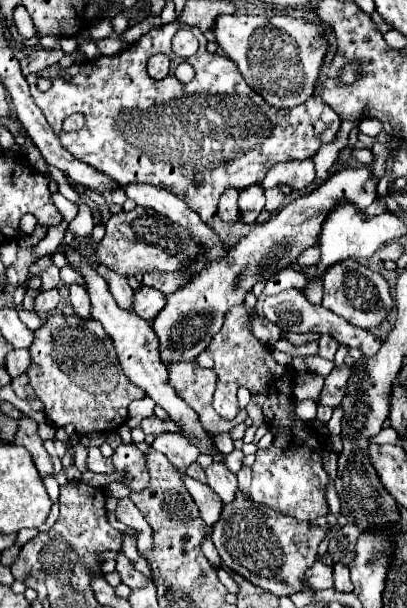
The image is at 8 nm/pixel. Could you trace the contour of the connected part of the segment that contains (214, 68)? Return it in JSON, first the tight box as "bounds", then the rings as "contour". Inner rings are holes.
{"bounds":[27,23,339,221],"contour":[[[169,23],[151,29],[145,33],[139,41],[127,47],[127,51],[121,51],[113,57],[95,57],[85,59],[77,65],[71,65],[67,71],[63,71],[59,65],[51,65],[43,69],[41,73],[27,75],[27,83],[31,89],[31,97],[35,105],[43,111],[47,123],[51,129],[63,139],[63,147],[77,159],[83,161],[97,171],[109,175],[117,183],[149,183],[157,187],[167,187],[167,191],[179,195],[191,211],[199,213],[203,221],[215,215],[217,201],[221,193],[229,187],[233,189],[245,189],[251,183],[261,183],[267,171],[279,163],[281,159],[311,159],[315,157],[321,143],[329,143],[335,139],[339,131],[339,115],[327,107],[319,95],[313,95],[301,105],[295,105],[291,109],[277,109],[267,105],[267,101],[251,91],[247,87],[245,79],[239,75],[235,63],[227,59],[225,55],[211,55],[205,51],[207,39],[203,31],[197,27],[187,27],[191,33],[199,39],[199,51],[191,55],[189,59],[171,59],[171,73],[163,81],[155,81],[147,75],[147,59],[155,53],[173,53],[171,51],[171,39],[177,33],[179,23]],[[183,61],[189,61],[195,69],[195,77],[189,83],[181,83],[175,77],[175,67]],[[61,73],[69,73],[71,81],[63,81]],[[47,77],[51,79],[49,91],[37,89],[37,79]],[[73,113],[85,115],[85,125],[81,131],[65,133],[61,135],[61,123],[65,117]]]}

